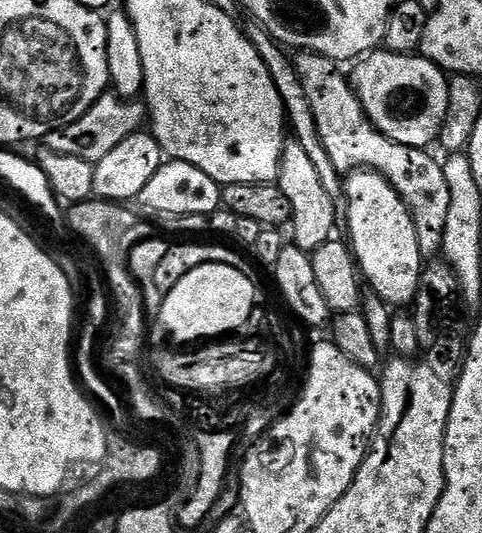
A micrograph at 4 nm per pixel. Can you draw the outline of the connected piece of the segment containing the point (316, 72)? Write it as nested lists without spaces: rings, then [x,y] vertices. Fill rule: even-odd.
[[[297,51],[294,56],[296,73],[302,82],[302,90],[306,90],[306,98],[310,102],[310,110],[314,110],[314,122],[318,122],[318,135],[322,137],[322,146],[326,146],[326,154],[330,154],[330,162],[341,174],[356,171],[357,168],[370,168],[373,172],[381,172],[398,190],[398,194],[406,202],[414,224],[418,230],[418,246],[420,255],[424,258],[436,258],[441,255],[444,246],[444,231],[446,230],[446,214],[450,211],[450,185],[446,182],[444,165],[431,156],[431,151],[422,148],[402,146],[386,134],[382,134],[370,122],[362,102],[356,97],[356,90],[351,79],[340,73],[341,65],[337,61],[326,58],[317,52]]]

